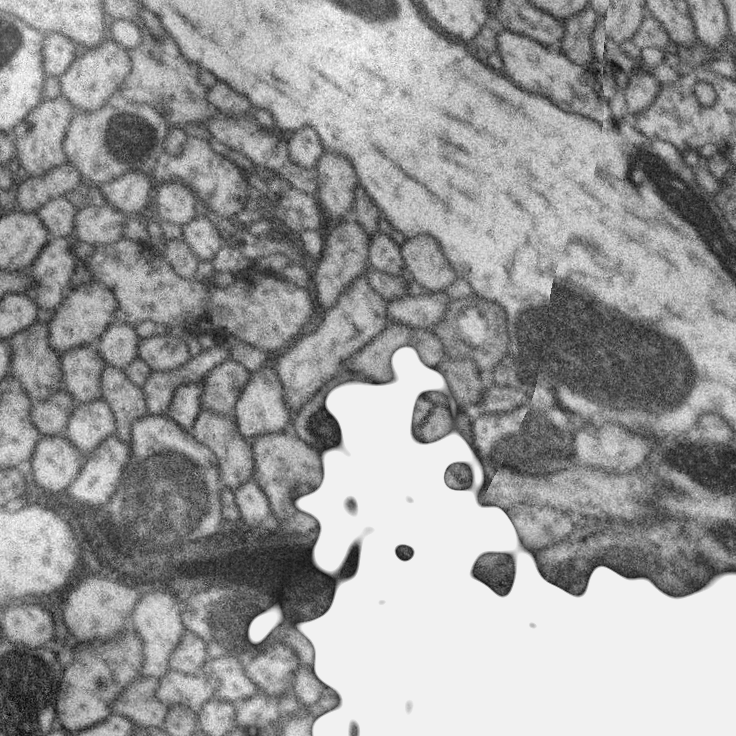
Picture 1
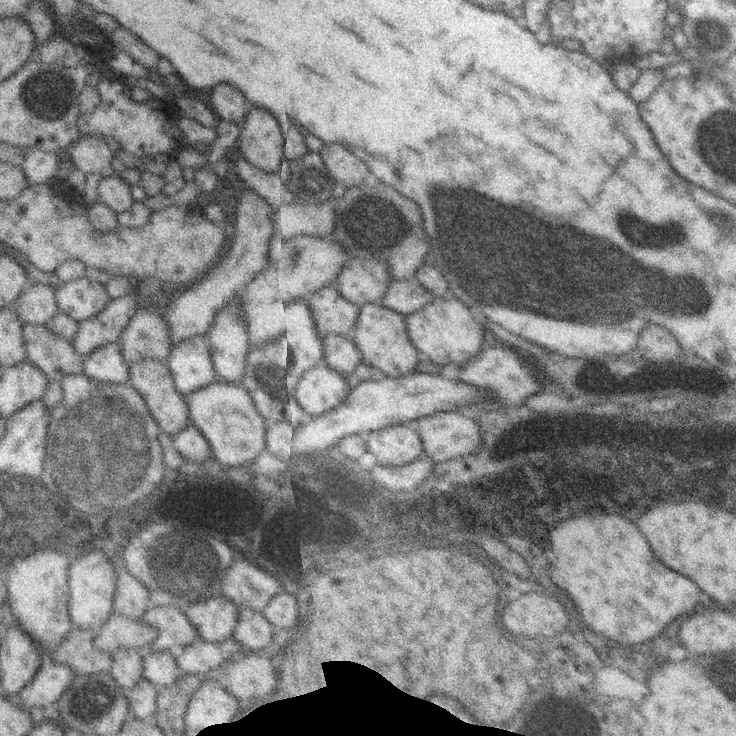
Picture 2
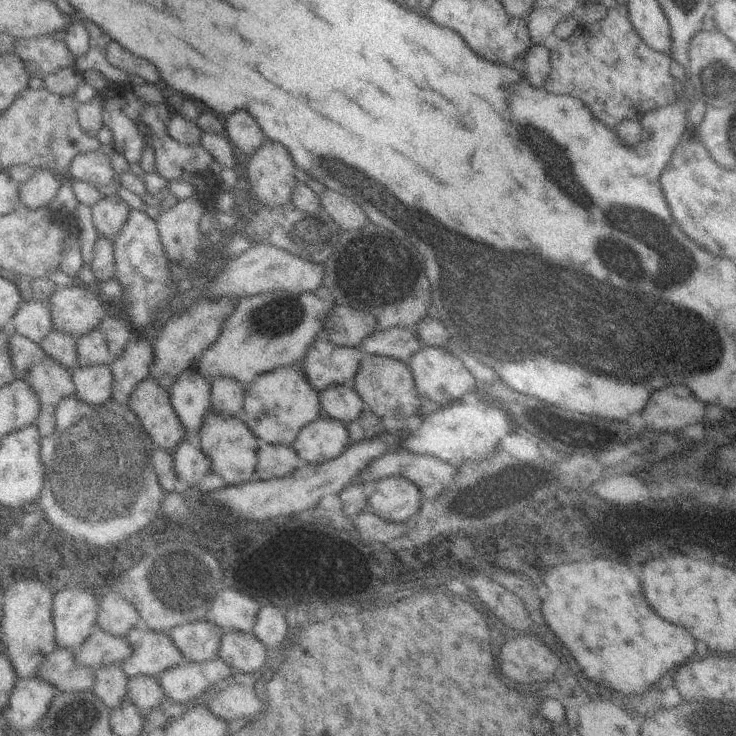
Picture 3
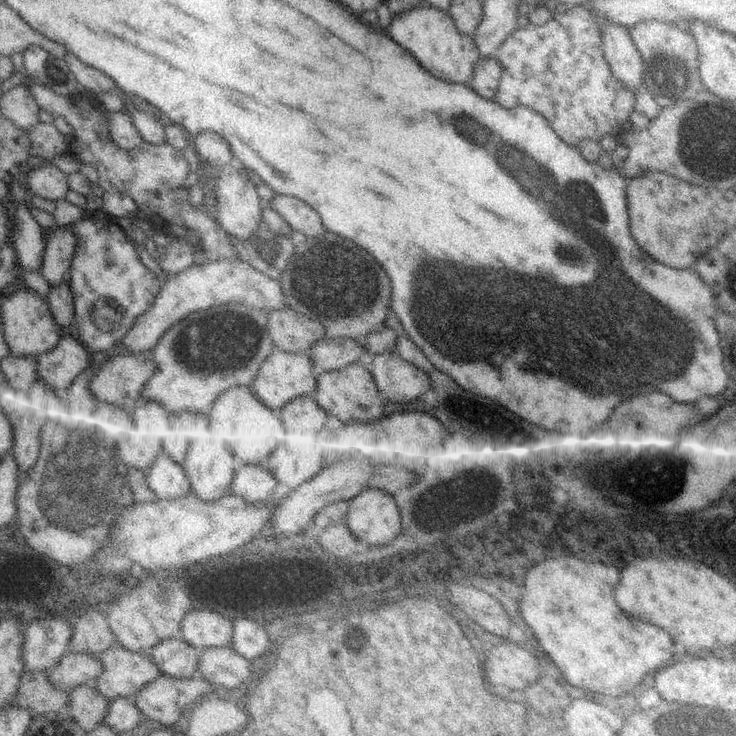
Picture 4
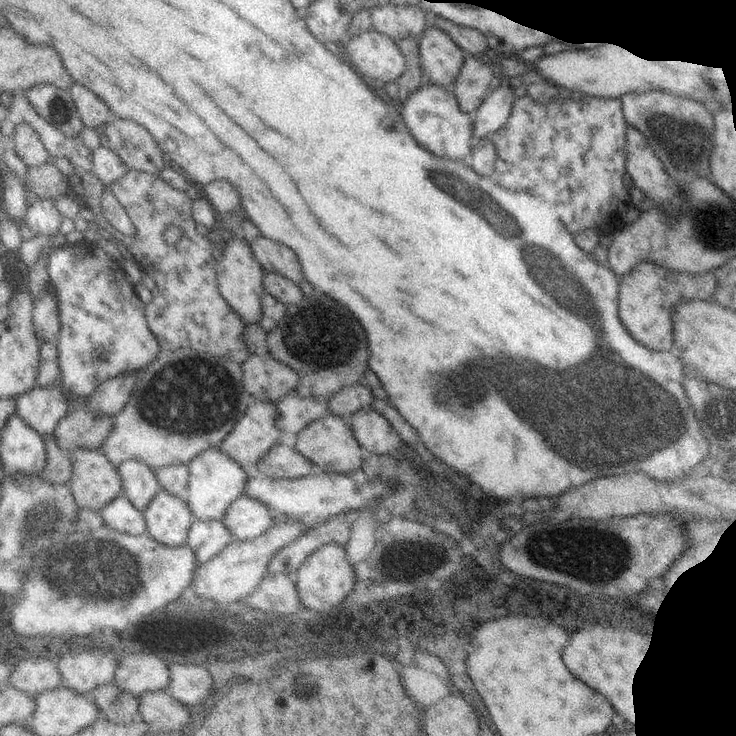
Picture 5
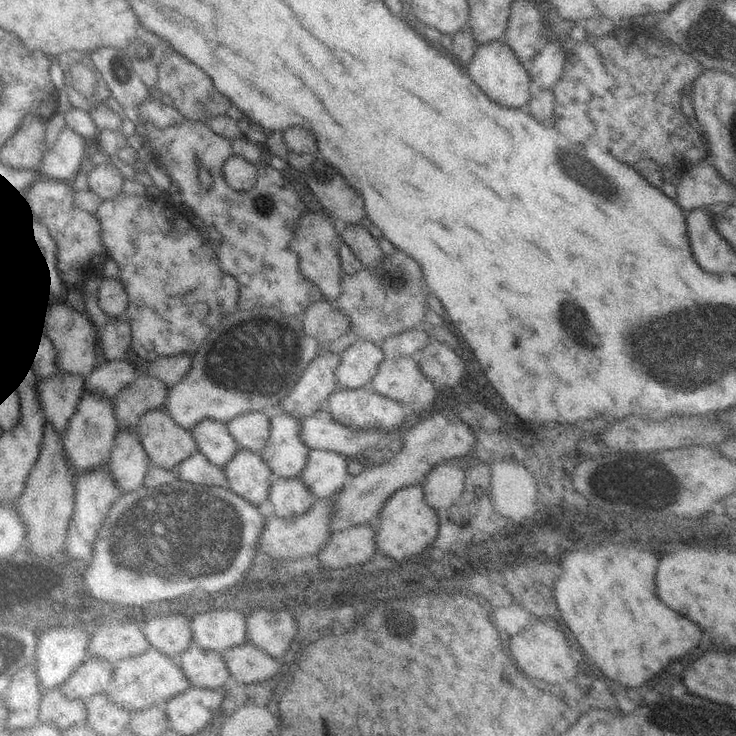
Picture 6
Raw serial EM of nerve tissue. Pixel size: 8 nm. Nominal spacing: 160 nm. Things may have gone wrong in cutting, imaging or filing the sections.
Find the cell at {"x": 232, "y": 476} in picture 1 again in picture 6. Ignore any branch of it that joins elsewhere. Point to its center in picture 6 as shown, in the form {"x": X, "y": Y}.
{"x": 168, "y": 445}

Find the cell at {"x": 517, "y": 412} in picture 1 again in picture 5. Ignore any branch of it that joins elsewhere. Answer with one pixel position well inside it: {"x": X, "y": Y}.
{"x": 373, "y": 433}

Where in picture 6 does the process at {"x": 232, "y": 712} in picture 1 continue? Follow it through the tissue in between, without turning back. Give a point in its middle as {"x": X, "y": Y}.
{"x": 148, "y": 724}

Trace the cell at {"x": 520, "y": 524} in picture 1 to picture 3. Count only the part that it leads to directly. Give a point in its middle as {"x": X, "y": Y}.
{"x": 431, "y": 476}

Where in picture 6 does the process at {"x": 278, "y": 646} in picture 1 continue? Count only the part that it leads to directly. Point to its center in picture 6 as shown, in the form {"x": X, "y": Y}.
{"x": 208, "y": 670}

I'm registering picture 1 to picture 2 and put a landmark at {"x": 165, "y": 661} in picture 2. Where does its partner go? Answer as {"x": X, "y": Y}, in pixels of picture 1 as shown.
{"x": 208, "y": 719}

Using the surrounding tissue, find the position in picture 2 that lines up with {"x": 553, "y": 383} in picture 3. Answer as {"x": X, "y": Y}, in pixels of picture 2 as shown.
{"x": 548, "y": 335}

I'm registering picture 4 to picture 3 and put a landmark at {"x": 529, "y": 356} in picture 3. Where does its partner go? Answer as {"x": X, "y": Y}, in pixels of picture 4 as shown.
{"x": 494, "y": 361}

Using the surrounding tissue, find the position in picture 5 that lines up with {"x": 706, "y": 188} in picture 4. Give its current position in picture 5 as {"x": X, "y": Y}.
{"x": 705, "y": 268}

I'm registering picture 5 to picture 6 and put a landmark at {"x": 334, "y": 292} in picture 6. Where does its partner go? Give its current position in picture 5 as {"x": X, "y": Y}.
{"x": 257, "y": 346}

